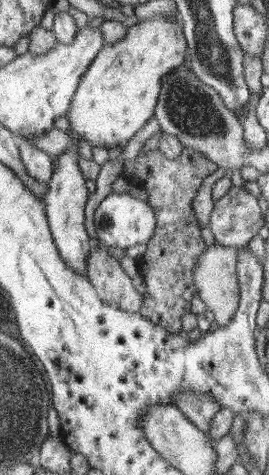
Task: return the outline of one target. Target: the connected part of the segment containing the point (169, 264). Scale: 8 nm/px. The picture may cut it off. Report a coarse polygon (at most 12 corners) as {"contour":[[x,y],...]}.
{"contour":[[159,148],[125,163],[158,229],[138,264],[139,313],[172,335],[194,311],[206,235],[194,196],[203,153]]}

